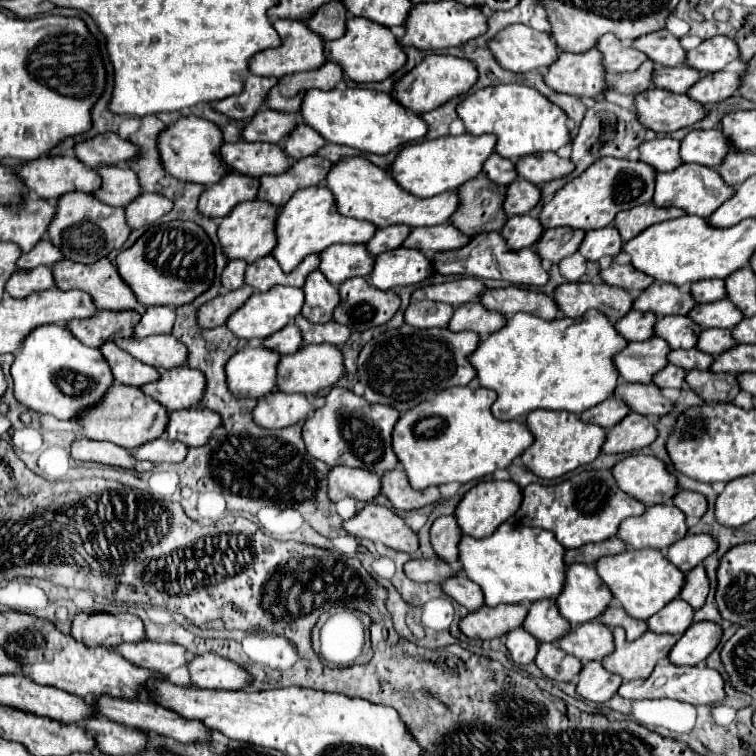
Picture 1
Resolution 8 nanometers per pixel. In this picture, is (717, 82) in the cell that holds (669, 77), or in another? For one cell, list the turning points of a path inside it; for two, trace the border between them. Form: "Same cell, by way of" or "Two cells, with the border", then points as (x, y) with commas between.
Two cells, with the border (686, 94), (689, 91), (689, 88), (692, 88), (693, 84), (696, 84), (701, 79), (701, 76), (703, 74)

